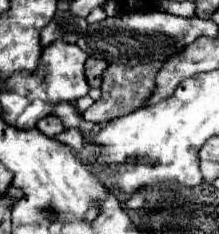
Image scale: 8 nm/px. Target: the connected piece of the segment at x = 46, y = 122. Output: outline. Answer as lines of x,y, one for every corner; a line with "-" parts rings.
46,116
46,118
40,118
38,120
38,126
36,126
42,134
46,134
46,136
56,136
56,134
60,134
62,130
64,130
64,126
62,126
62,122
56,118
56,116

